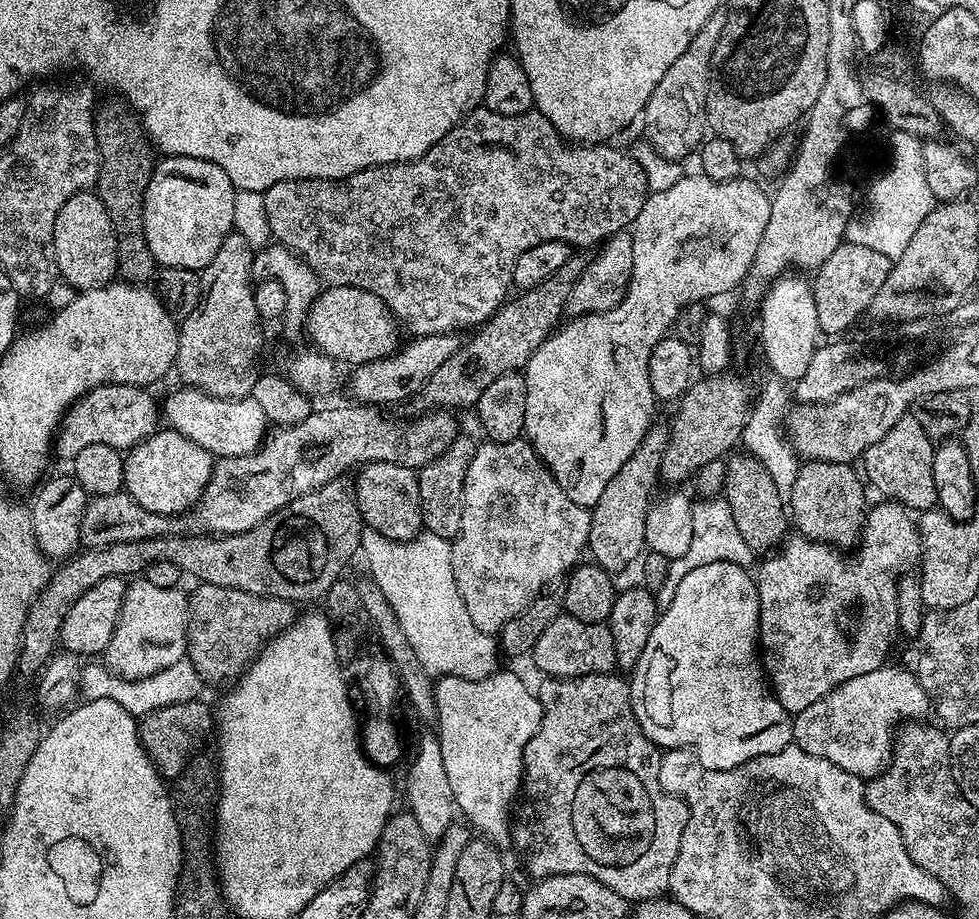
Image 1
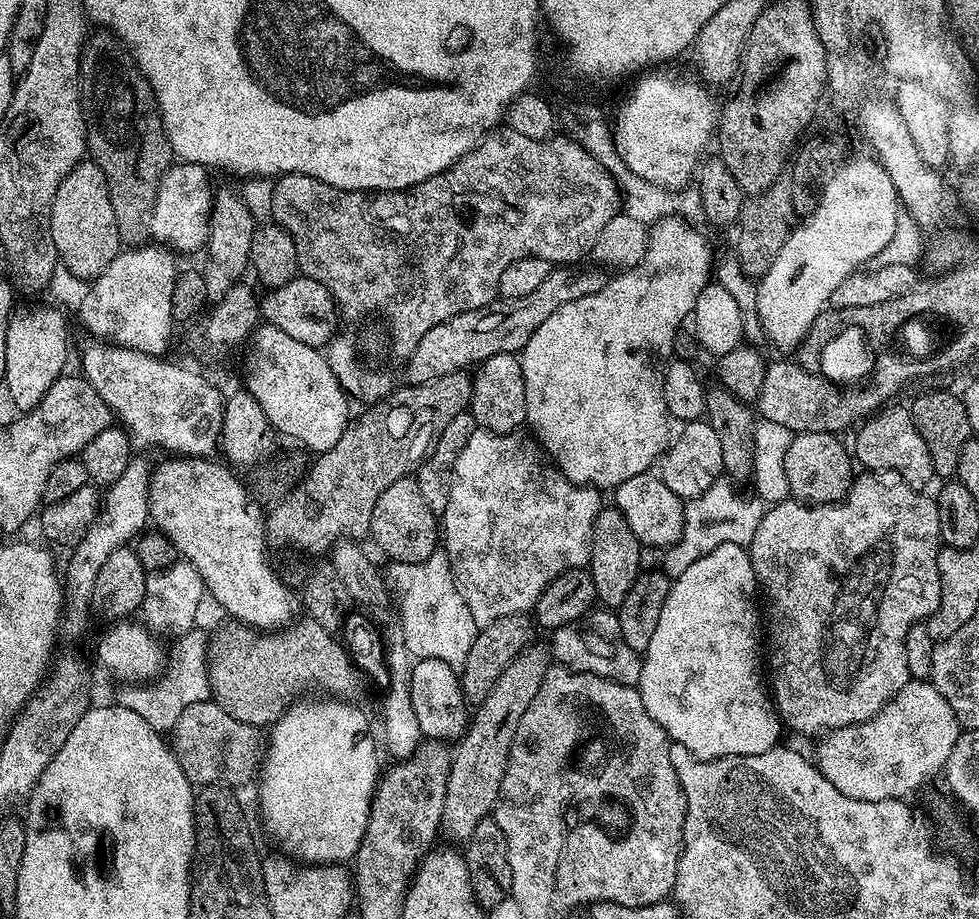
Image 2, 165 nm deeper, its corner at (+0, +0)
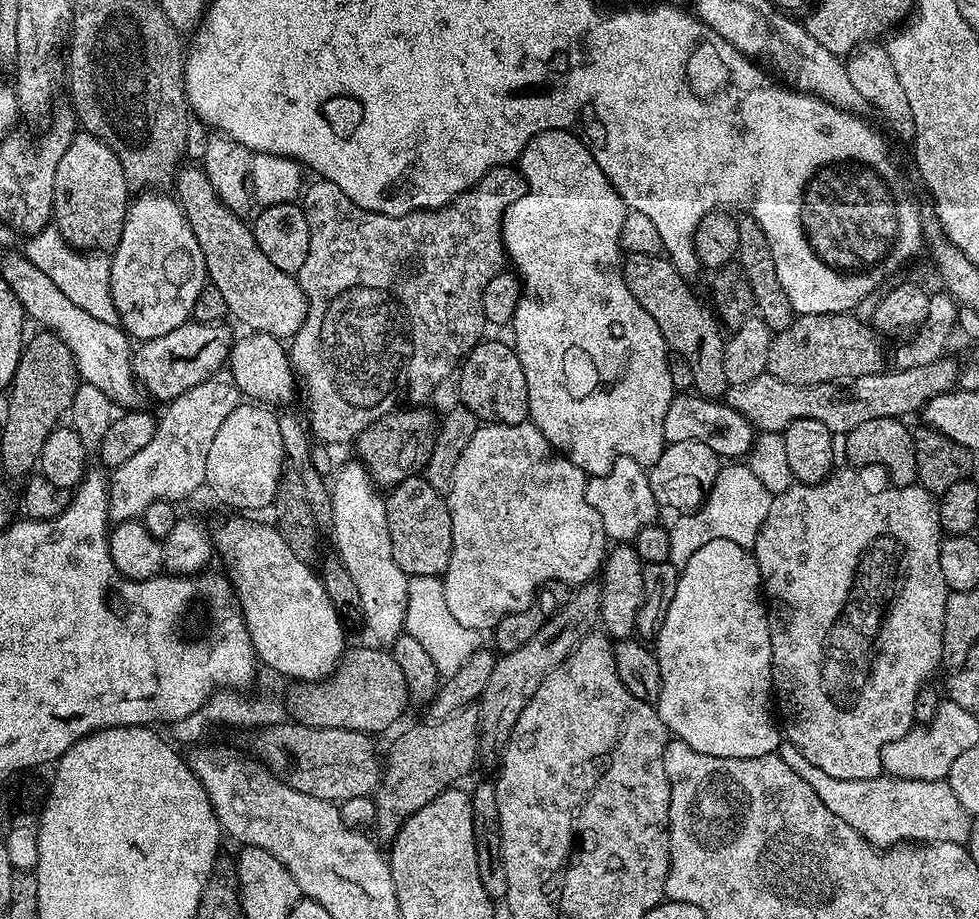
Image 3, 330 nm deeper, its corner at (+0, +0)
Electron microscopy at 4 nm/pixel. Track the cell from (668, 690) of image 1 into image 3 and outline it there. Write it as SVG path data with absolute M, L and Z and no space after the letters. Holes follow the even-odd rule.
M714 538L714 542L706 542L702 550L694 550L686 566L679 569L679 573L678 590L674 590L674 602L670 602L670 610L666 610L666 618L662 622L660 635L654 641L658 670L662 670L662 690L654 705L656 713L660 715L662 722L675 739L686 742L686 746L690 746L690 750L698 750L698 754L710 754L718 758L758 758L773 755L782 743L782 728L778 723L777 713L774 711L768 609L762 595L760 571L755 555L749 549L738 546L738 542L730 542L730 538Z

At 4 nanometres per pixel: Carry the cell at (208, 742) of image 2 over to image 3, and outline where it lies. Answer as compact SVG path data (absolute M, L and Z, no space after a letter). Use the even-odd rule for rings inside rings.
M284 722L275 727L261 727L256 740L256 748L260 751L259 759L263 761L269 772L279 776L294 790L302 790L302 794L310 794L314 798L322 798L333 802L345 800L363 800L371 797L380 787L382 779L382 756L376 753L376 744L366 732L342 730L341 728L311 728L305 724Z

